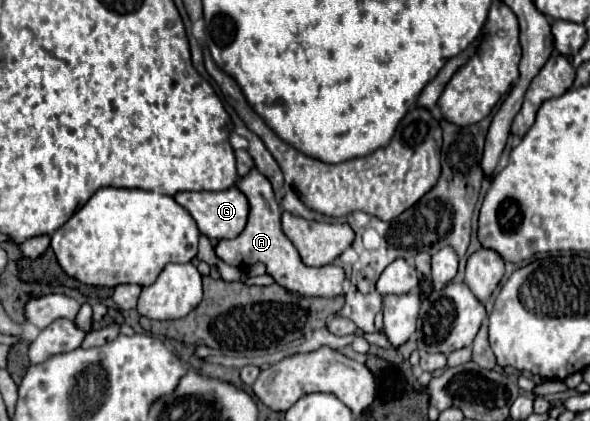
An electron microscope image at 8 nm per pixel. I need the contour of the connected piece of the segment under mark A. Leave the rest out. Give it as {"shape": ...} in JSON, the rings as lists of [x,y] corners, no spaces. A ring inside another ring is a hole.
{"shape":[[[251,169],[235,185],[243,191],[243,195],[249,201],[249,219],[247,219],[245,229],[235,239],[217,243],[217,247],[215,247],[217,257],[233,267],[247,267],[251,263],[263,263],[267,267],[267,275],[271,275],[275,279],[275,283],[279,283],[287,291],[295,291],[303,297],[341,295],[343,279],[345,279],[343,269],[337,265],[323,265],[323,267],[303,265],[297,249],[281,231],[281,211],[279,211],[279,205],[275,201],[275,195],[273,195],[273,189],[271,189],[271,183],[267,181],[267,177],[263,177],[257,169]]]}

